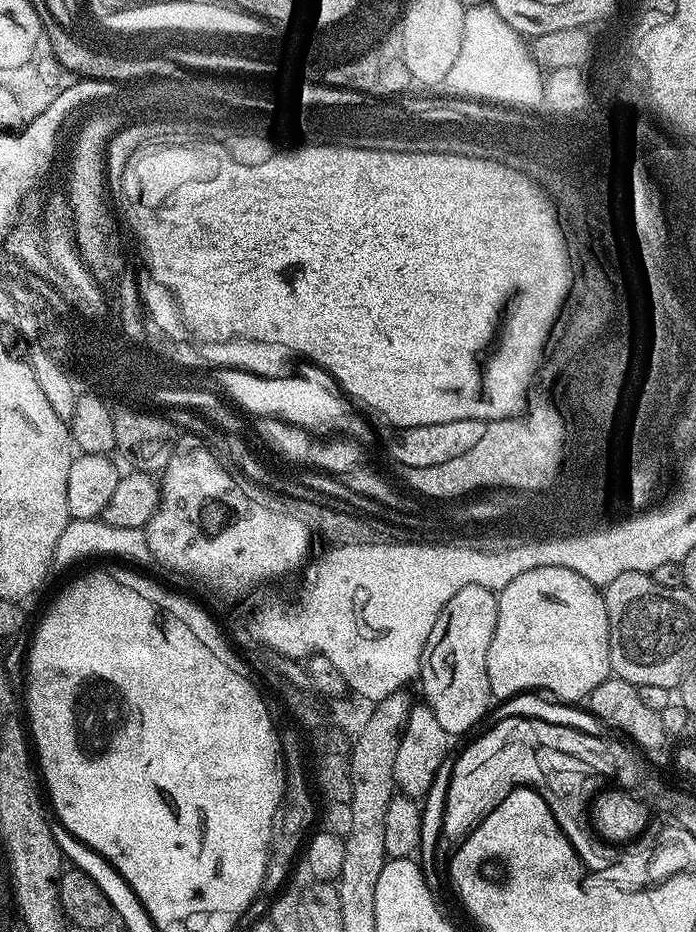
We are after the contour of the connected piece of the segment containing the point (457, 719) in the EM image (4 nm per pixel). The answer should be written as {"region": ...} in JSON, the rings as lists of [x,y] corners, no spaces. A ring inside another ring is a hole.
{"region":[[[477,584],[462,586],[462,590],[458,590],[458,594],[450,598],[450,602],[446,602],[442,614],[438,614],[438,622],[434,622],[434,630],[430,630],[430,638],[426,638],[424,656],[420,659],[418,684],[424,687],[423,703],[434,714],[434,718],[438,718],[442,730],[446,730],[449,737],[456,738],[463,732],[470,731],[487,714],[488,703],[493,703],[486,658],[497,622],[497,593]]]}

